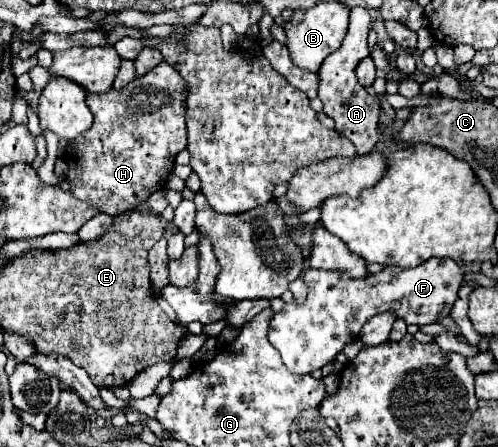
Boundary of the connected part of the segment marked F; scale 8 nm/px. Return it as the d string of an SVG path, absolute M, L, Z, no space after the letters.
M431 258L423 262L417 268L397 268L397 266L387 266L379 274L367 276L367 280L351 280L345 272L327 272L327 270L307 270L303 276L305 284L309 286L307 302L303 306L299 304L287 304L279 314L275 314L269 330L269 340L277 348L277 352L283 358L283 364L293 372L293 374L311 374L313 370L323 368L327 362L335 360L337 352L343 350L345 344L353 342L359 338L359 332L363 324L373 318L375 314L389 312L393 310L397 318L403 318L407 324L435 324L441 318L449 316L451 304L457 298L457 290L463 282L463 270L459 264L451 258Z

